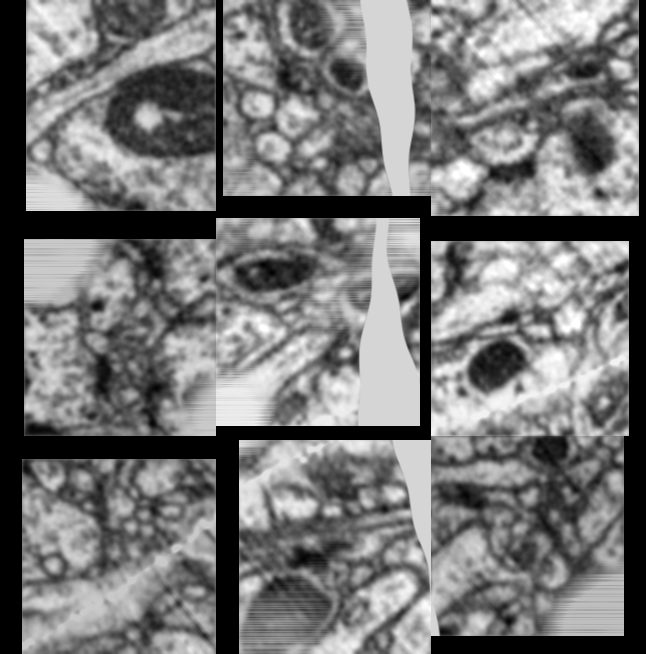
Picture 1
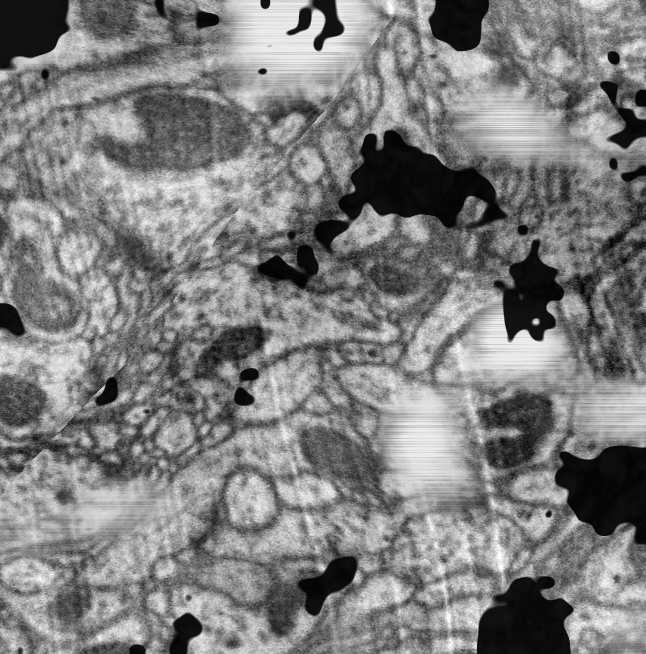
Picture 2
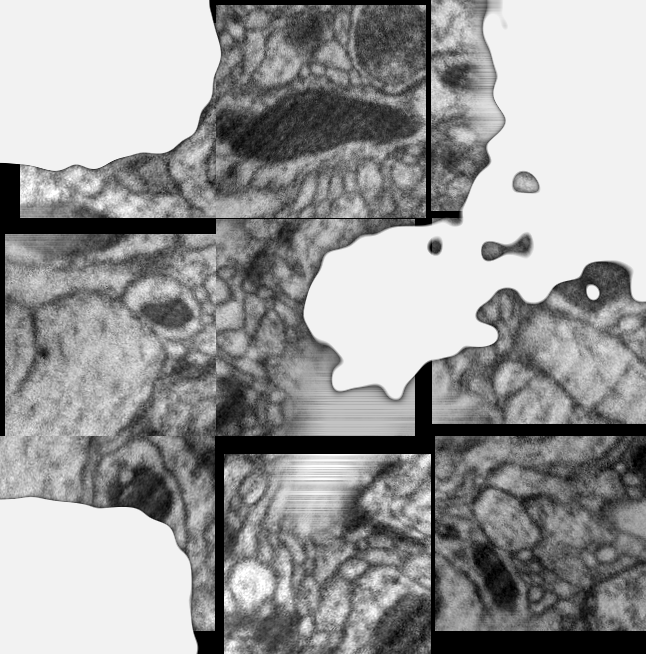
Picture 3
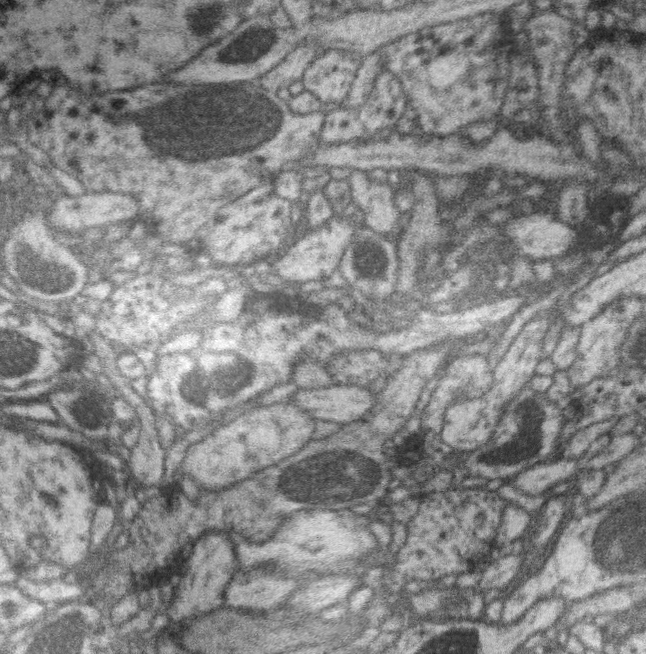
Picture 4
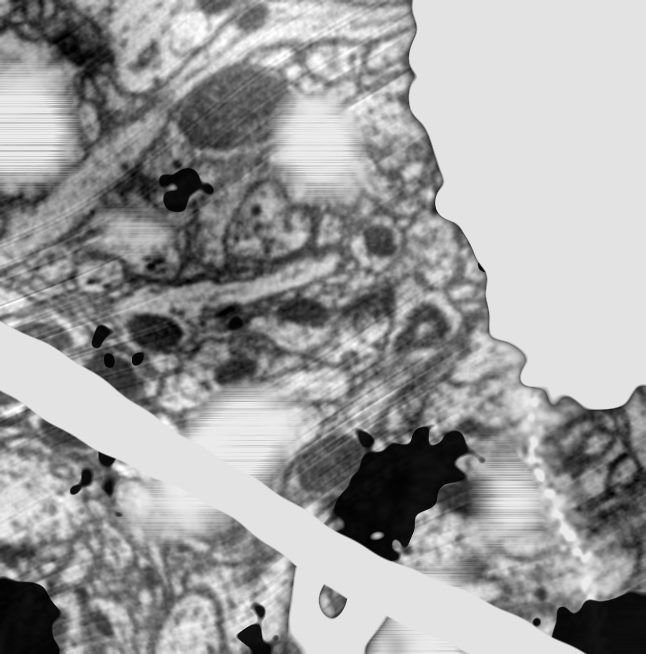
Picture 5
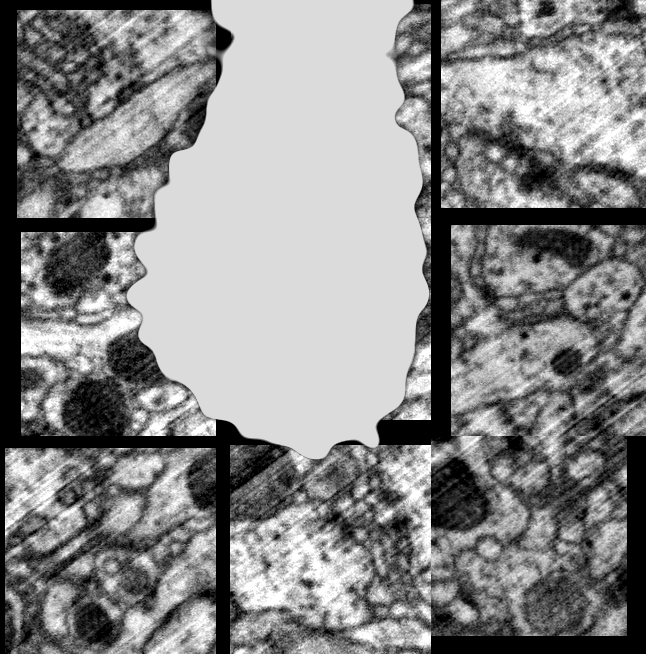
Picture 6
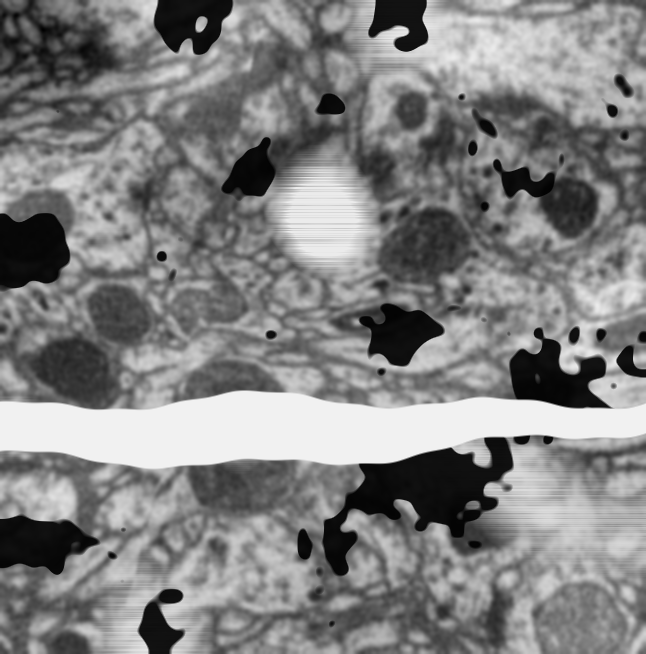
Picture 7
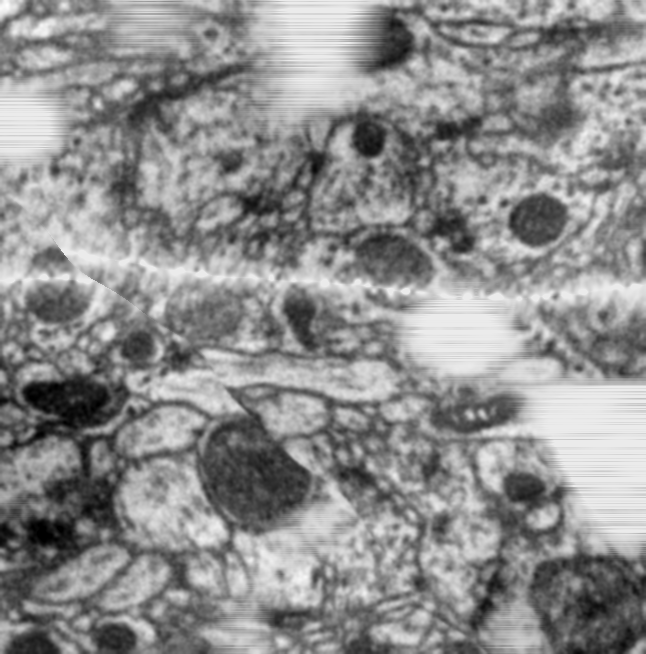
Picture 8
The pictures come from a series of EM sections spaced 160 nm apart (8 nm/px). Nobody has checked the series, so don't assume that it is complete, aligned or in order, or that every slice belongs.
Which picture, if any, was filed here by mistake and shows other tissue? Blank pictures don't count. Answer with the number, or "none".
3

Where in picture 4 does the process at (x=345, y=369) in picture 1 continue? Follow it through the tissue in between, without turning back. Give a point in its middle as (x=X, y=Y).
(x=345, y=405)

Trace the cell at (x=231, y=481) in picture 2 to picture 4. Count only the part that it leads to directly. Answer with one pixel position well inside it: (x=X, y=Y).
(x=212, y=563)

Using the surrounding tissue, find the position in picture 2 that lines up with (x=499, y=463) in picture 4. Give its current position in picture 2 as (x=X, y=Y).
(x=514, y=463)

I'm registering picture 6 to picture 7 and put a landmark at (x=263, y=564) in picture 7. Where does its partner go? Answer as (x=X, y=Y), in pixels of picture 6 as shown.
(x=261, y=569)

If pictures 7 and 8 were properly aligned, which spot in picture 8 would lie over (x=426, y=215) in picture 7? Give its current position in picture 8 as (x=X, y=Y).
(x=382, y=241)

